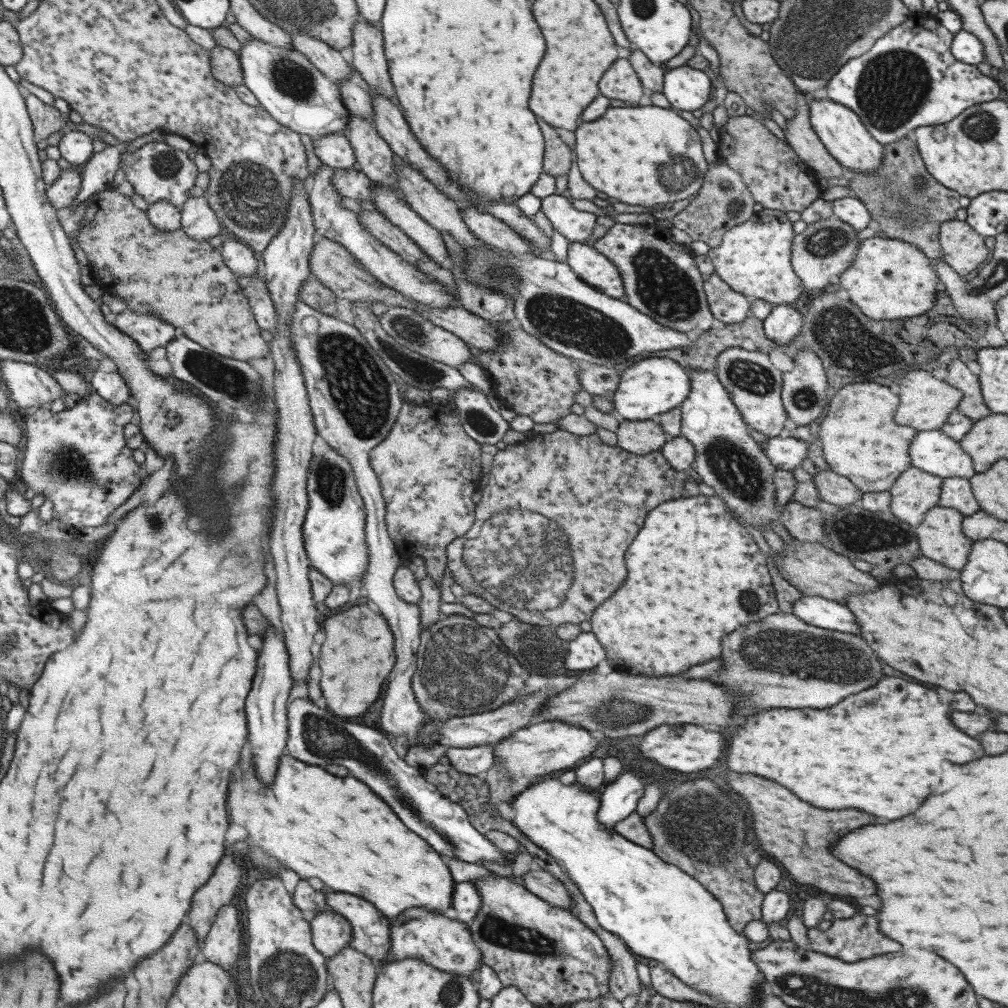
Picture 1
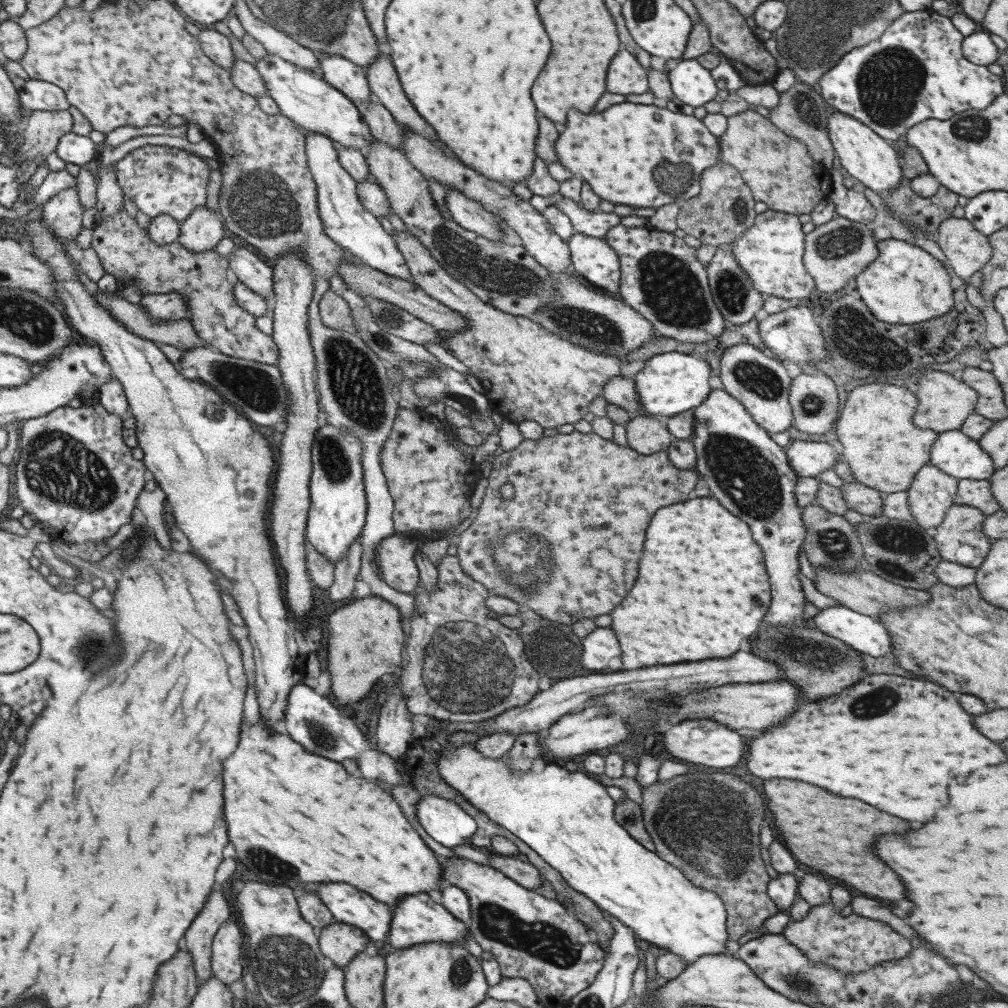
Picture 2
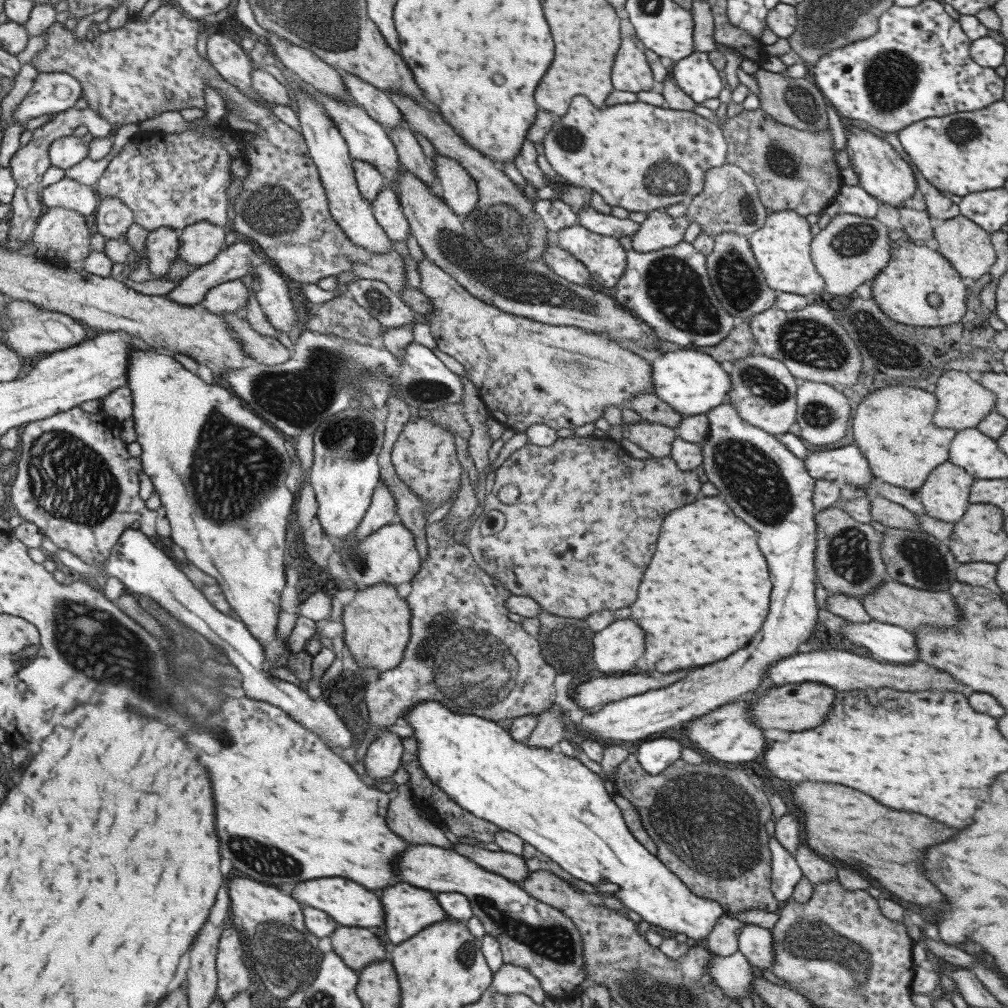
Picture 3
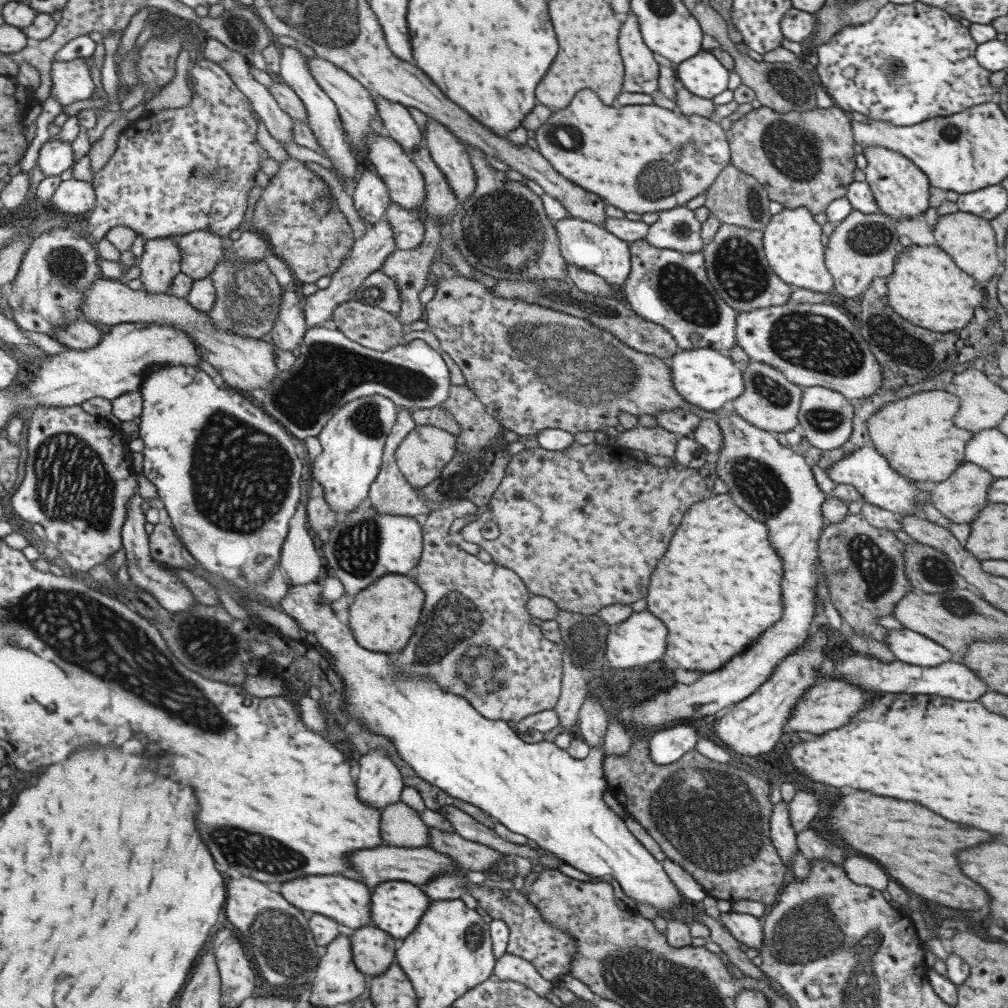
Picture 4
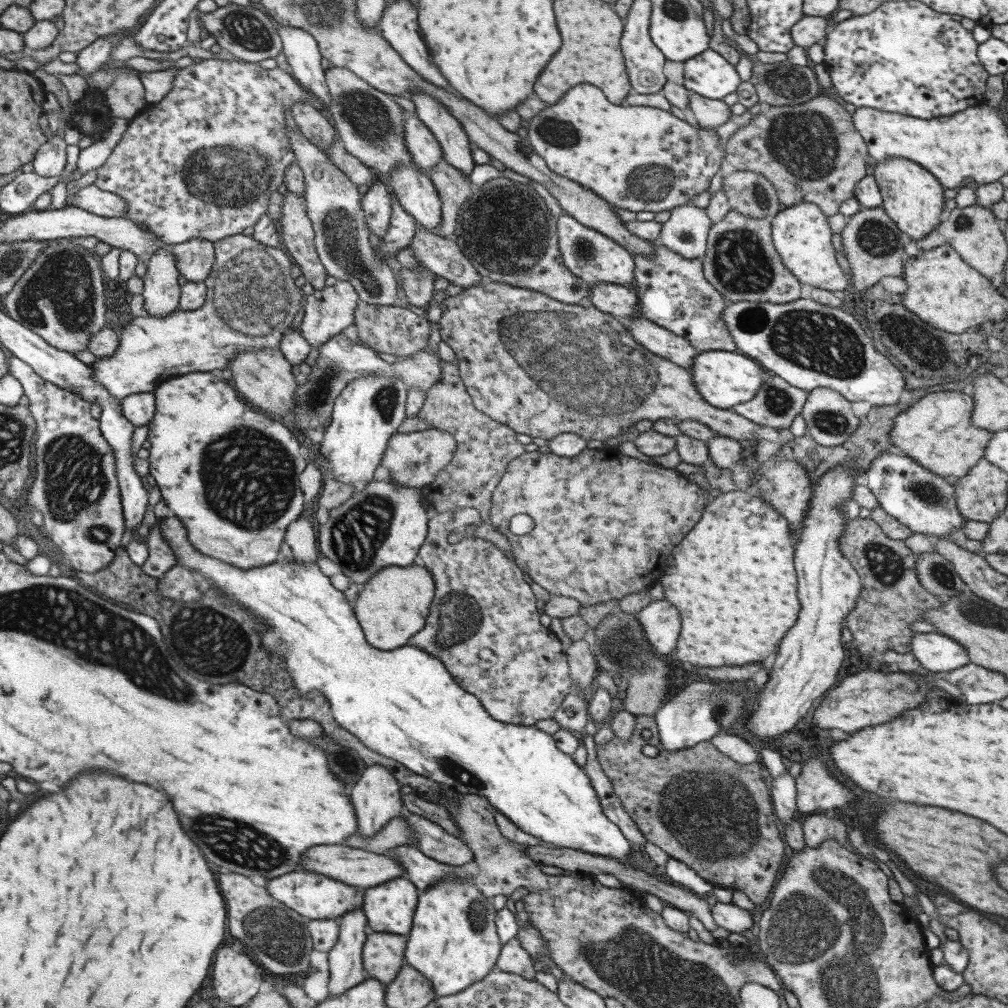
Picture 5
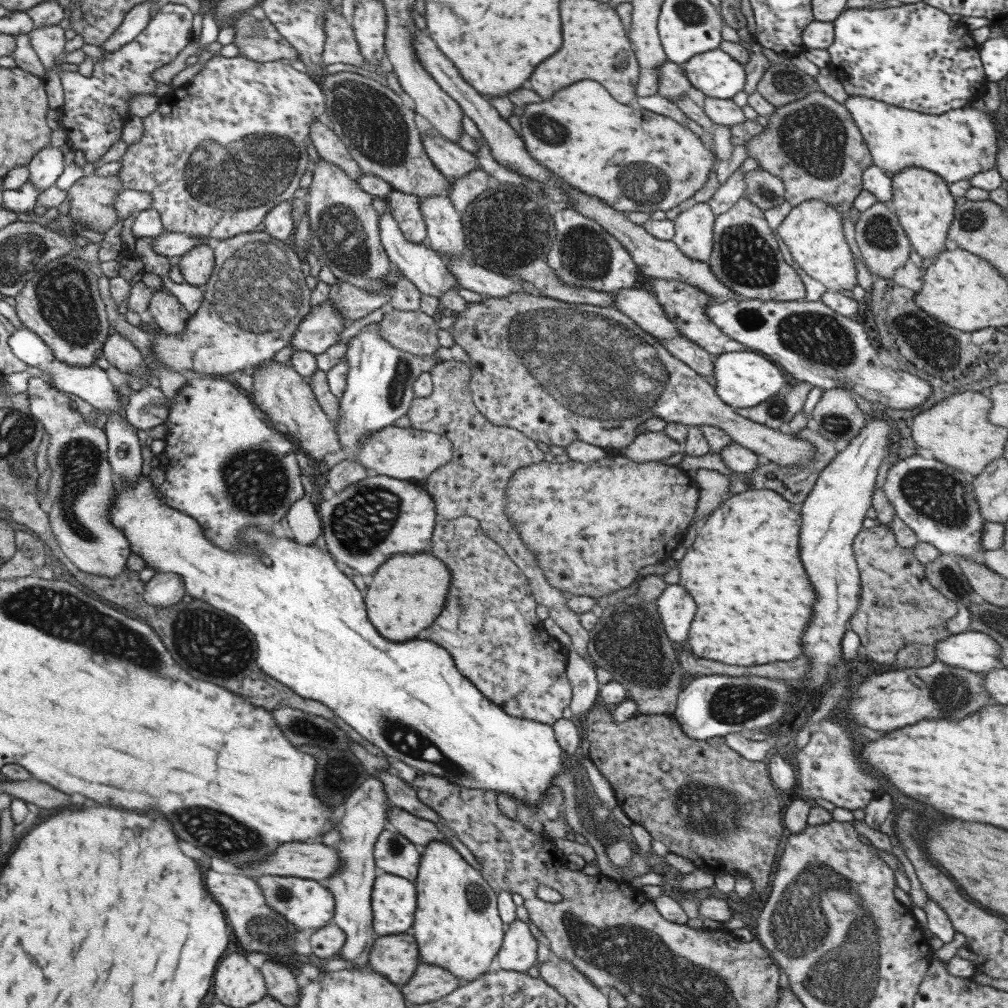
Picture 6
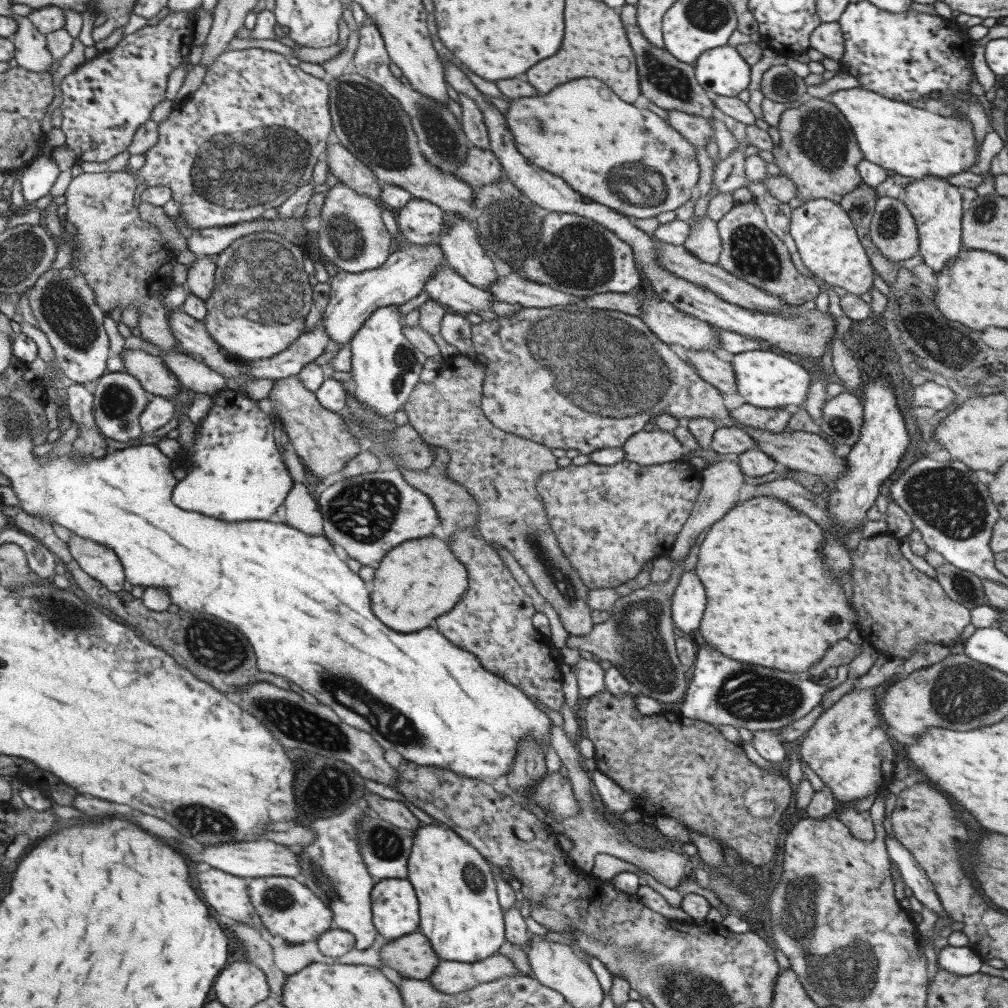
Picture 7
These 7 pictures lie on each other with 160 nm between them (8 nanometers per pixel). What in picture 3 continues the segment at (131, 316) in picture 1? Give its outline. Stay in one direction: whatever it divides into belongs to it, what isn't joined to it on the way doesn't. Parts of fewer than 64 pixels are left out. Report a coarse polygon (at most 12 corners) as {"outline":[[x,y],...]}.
{"outline":[[233,242],[165,297],[197,305],[217,284],[239,279],[256,259],[247,242]]}

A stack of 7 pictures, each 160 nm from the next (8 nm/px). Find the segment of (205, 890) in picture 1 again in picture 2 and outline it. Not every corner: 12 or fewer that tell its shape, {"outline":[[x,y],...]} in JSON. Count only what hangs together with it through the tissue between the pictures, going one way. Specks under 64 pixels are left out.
{"outline":[[215,888],[185,932],[198,984],[211,974],[213,935],[229,918]]}

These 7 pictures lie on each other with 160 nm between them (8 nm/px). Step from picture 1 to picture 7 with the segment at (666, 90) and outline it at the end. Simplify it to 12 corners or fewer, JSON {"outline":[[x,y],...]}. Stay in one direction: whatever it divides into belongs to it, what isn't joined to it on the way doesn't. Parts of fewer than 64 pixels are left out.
{"outline":[[730,45],[692,66],[702,89],[736,97],[750,65]]}

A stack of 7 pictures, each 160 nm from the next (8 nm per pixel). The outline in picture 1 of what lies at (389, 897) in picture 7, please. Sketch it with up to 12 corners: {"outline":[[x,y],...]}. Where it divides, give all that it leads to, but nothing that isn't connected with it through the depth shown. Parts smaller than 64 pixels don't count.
{"outline":[[421,908],[390,923],[389,958],[468,977],[465,923]]}

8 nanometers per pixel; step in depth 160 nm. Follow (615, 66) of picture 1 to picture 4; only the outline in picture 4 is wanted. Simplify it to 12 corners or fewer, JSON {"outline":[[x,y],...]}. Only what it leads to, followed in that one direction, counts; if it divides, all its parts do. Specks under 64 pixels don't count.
{"outline":[[637,17],[621,23],[617,46],[623,90],[652,95],[658,64],[643,42]]}

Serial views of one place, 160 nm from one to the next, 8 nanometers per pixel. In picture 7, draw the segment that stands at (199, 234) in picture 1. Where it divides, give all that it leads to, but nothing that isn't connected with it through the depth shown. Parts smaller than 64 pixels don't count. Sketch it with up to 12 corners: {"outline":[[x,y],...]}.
{"outline":[[213,256],[195,257],[184,286],[205,301],[214,290]]}

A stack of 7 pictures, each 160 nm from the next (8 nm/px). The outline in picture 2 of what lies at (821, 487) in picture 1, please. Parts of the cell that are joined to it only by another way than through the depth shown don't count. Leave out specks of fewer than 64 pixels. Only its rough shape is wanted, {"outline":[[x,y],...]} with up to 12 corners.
{"outline":[[861,482],[839,490],[849,510],[882,515],[883,494]]}

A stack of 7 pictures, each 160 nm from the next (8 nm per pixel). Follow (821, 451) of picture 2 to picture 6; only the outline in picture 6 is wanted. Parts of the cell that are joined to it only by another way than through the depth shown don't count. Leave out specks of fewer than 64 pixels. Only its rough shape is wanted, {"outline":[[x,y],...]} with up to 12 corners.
{"outline":[[900,456],[882,491],[940,554],[979,561],[972,476]]}

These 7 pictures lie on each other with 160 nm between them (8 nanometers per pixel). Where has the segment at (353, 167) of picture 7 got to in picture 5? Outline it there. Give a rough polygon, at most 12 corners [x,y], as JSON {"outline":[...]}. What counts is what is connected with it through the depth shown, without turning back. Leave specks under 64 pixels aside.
{"outline":[[296,102],[290,113],[300,134],[324,152],[335,131],[323,111]]}

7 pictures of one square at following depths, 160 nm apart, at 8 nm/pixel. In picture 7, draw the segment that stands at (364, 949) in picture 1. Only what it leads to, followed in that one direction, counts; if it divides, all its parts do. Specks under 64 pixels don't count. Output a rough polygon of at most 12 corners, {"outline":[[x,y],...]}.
{"outline":[[289,877],[248,881],[253,910],[284,944],[311,943],[332,912]]}

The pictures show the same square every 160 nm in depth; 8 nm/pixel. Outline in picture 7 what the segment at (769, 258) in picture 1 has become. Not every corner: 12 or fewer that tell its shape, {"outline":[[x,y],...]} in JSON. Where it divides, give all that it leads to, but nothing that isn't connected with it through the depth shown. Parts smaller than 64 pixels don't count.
{"outline":[[803,202],[788,229],[805,268],[857,296],[874,270],[839,203]]}

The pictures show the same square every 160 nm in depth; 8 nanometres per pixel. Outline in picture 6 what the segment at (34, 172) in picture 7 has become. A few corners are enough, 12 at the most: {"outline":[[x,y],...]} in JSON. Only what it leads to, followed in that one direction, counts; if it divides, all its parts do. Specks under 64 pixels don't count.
{"outline":[[45,146],[26,164],[28,181],[45,190],[63,168],[59,148]]}

